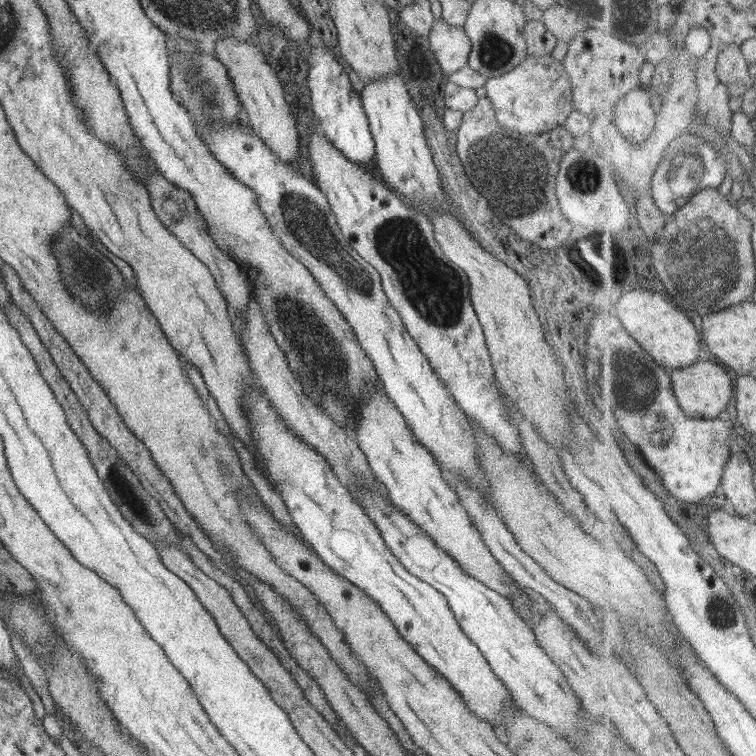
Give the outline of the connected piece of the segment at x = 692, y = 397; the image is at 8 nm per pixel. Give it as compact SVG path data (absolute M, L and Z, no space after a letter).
M708 360L694 364L692 368L680 368L674 370L674 384L676 384L676 392L678 398L682 400L682 406L688 415L697 419L717 419L726 416L730 402L736 396L736 386L734 386L734 378L728 372L727 365L723 363L714 364Z

